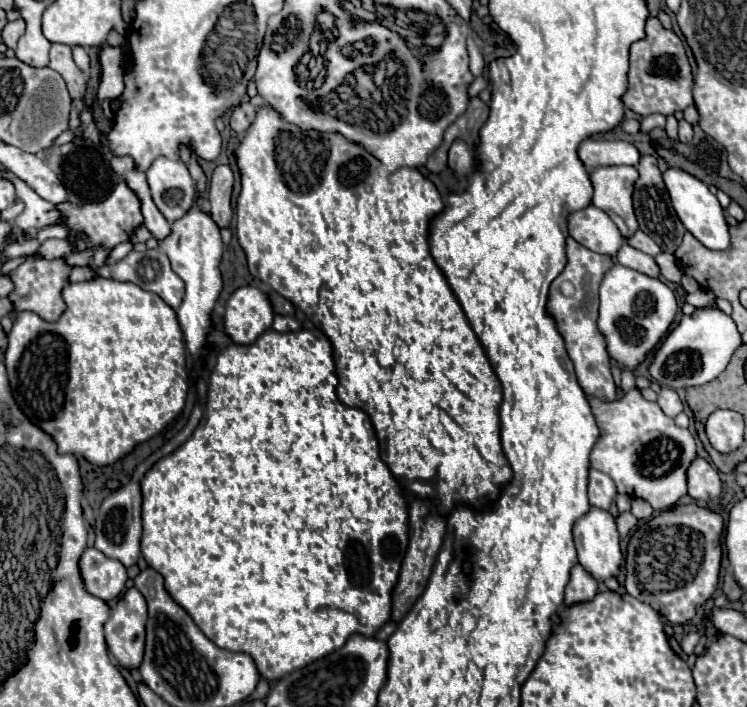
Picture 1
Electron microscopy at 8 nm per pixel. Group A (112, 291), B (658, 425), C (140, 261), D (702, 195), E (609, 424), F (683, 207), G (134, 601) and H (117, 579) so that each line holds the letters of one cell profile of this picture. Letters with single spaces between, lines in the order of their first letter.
A
B E
C
D F
G
H

